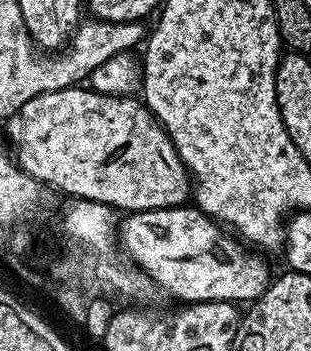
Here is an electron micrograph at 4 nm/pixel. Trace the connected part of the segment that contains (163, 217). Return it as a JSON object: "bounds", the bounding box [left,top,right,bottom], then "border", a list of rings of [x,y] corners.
{"bounds":[116,205,272,304],"border":[[[192,205],[165,207],[159,211],[131,211],[121,220],[116,235],[120,243],[122,239],[122,247],[126,250],[127,257],[134,262],[131,264],[137,270],[143,271],[155,288],[162,290],[163,287],[172,298],[178,299],[174,301],[185,304],[208,301],[251,303],[265,293],[272,279],[261,254],[247,250],[235,236]]]}

